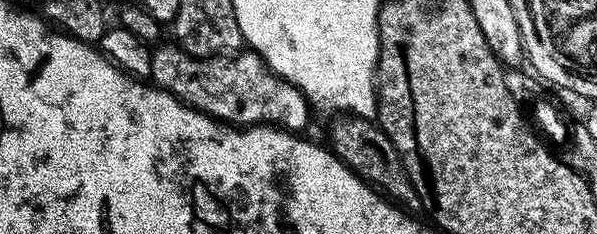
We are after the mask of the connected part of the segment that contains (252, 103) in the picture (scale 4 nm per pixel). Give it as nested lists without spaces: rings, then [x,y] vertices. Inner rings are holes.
[[[165,41],[152,48],[148,78],[152,86],[171,93],[180,103],[235,127],[268,125],[301,133],[311,120],[311,104],[306,95],[278,77],[252,49],[232,57],[215,55],[211,59],[197,59],[178,47],[176,42]]]

